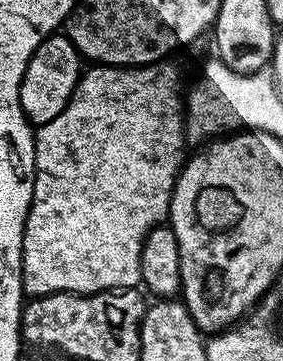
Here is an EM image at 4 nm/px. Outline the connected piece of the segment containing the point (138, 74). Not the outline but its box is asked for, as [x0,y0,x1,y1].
[23,59,185,297]

